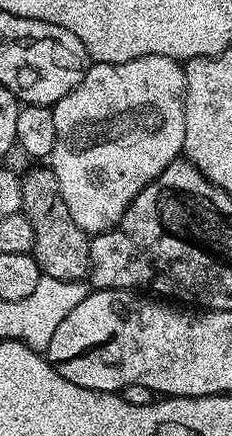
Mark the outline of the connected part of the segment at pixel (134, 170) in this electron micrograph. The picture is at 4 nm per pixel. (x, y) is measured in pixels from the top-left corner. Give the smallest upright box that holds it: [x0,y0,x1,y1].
[49,55,187,233]

